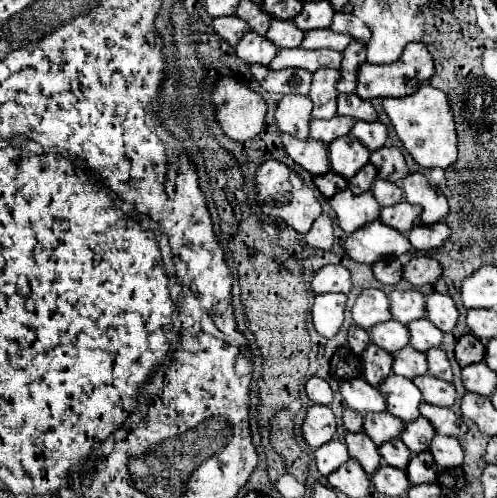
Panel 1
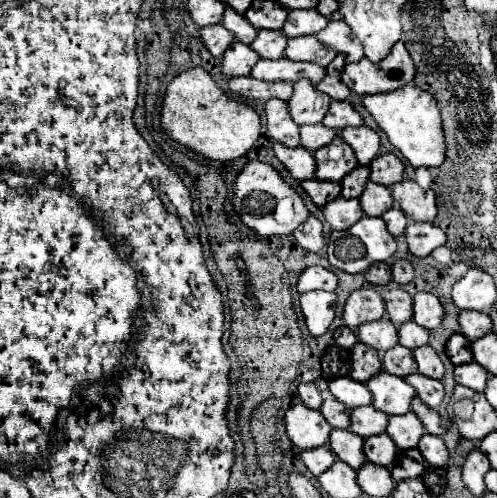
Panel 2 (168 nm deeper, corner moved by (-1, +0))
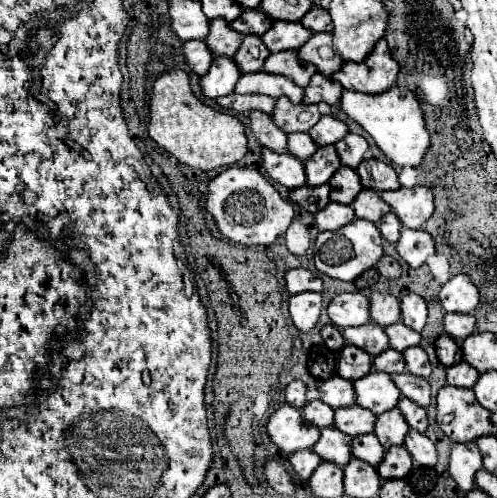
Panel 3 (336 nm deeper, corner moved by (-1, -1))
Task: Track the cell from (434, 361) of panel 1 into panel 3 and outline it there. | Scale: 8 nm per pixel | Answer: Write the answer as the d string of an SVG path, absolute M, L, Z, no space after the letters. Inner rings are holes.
M408 347L404 353L404 361L406 361L406 371L416 375L416 377L424 377L428 379L430 373L432 373L432 367L430 367L430 361L428 361L428 355L422 347Z

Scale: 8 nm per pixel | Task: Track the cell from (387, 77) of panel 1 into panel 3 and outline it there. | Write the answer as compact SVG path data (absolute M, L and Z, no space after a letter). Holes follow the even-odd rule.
M386 39L376 41L370 55L360 63L344 63L340 71L330 75L330 79L338 81L344 89L360 91L360 93L382 93L396 83L398 63L392 59Z

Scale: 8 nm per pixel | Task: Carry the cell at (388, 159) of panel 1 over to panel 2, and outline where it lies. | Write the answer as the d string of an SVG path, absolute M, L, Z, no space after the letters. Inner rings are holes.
M380 154L370 162L370 180L392 186L404 178L404 164L394 154Z

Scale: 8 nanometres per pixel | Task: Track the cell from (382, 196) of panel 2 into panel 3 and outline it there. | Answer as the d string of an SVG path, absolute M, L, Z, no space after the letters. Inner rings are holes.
M362 189L358 197L352 201L352 209L358 219L368 219L372 223L378 223L382 215L390 211L390 207L380 199L380 193L372 189Z

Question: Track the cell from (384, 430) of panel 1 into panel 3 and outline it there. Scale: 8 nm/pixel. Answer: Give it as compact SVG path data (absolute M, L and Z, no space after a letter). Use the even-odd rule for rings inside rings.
M358 405L334 409L334 427L350 437L372 433L374 421L376 421L376 415L368 413L366 409L360 409Z

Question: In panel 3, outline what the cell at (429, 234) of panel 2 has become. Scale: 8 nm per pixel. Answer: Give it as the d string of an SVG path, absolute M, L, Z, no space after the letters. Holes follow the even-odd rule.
M400 229L400 239L396 243L398 255L410 265L410 267L420 267L426 257L434 253L434 239L430 233L422 229Z

